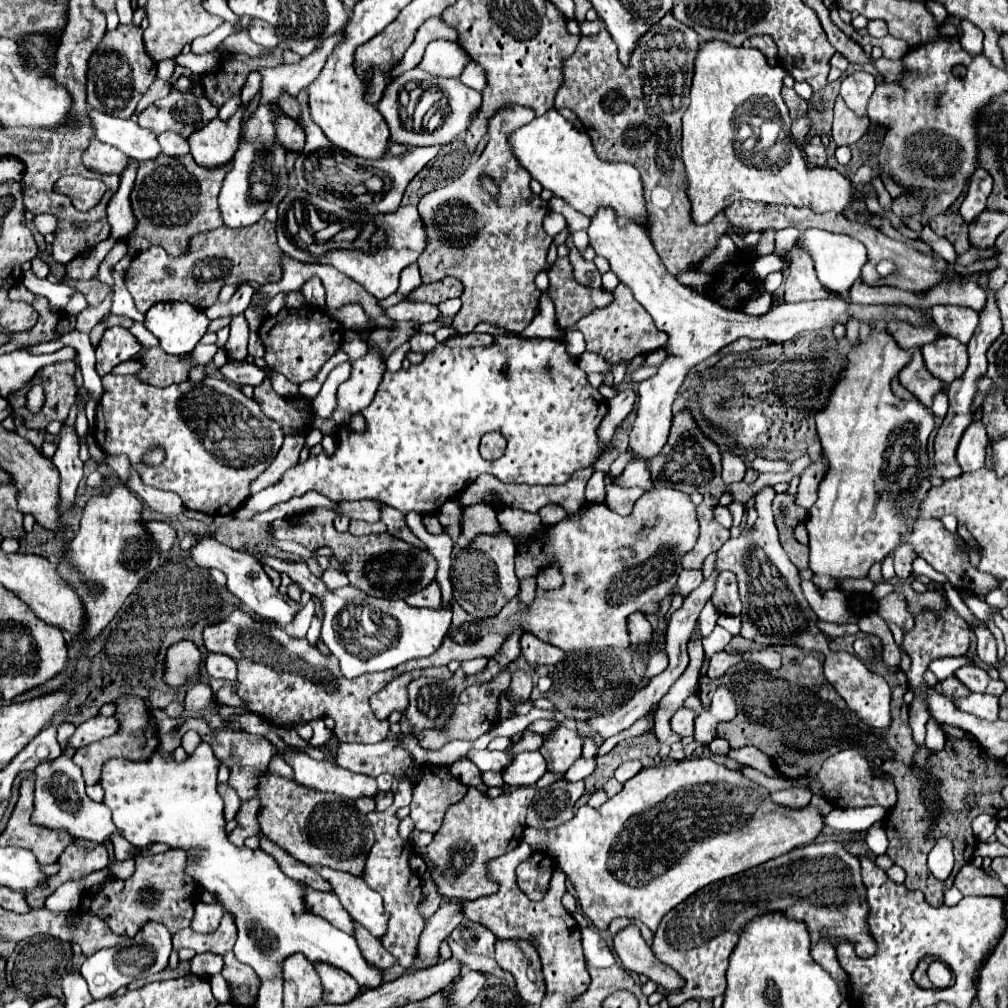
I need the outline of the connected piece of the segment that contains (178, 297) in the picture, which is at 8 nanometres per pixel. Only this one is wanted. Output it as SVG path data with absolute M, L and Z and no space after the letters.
M261 219L257 225L245 229L229 229L223 225L211 233L197 235L191 241L189 253L179 259L169 257L165 249L157 245L137 253L125 273L125 284L136 308L143 314L160 301L187 301L197 309L207 309L215 303L219 289L227 283L239 285L243 281L257 281L263 285L279 281L279 257L281 249L277 247L275 225L271 221Z

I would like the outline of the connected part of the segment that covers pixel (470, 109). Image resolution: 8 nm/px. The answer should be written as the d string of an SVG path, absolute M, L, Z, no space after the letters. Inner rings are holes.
M413 69L413 71L407 71L399 77L395 77L389 85L387 85L387 91L383 93L383 99L379 101L379 113L385 117L387 125L389 125L389 131L391 131L391 141L393 143L403 143L403 145L413 145L413 147L431 147L431 145L447 145L455 139L461 139L465 135L465 131L469 129L469 121L471 117L481 109L481 103L483 103L483 95L475 89L469 89L467 85L463 85L459 79L439 79L435 75L429 75L421 69ZM409 81L423 81L423 83L435 83L443 89L443 93L449 97L449 105L451 105L451 113L445 115L445 121L443 125L437 127L433 133L415 133L415 131L409 131L409 129L403 129L401 125L401 117L399 117L399 107L393 107L393 105L399 105L397 103L397 97L399 97L399 91L401 91L401 85L407 85Z

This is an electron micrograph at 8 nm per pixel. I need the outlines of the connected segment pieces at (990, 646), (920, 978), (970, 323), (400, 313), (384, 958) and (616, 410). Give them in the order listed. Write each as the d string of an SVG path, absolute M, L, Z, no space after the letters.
M975 629L975 635L977 635L977 657L979 657L979 661L985 663L987 667L995 667L999 661L995 637L987 629Z
M923 957L923 959L919 961L919 965L917 965L916 970L912 975L912 978L916 982L916 984L926 989L932 988L933 986L926 974L929 963L931 963L931 959L933 959L933 957Z
M935 305L929 309L933 321L937 327L961 343L969 343L969 337L973 335L977 327L977 311L969 307L959 307L959 305Z
M401 301L391 309L391 315L395 321L415 321L415 323L431 323L439 317L439 311L435 305L429 303L409 303Z
M357 925L357 933L355 933L353 937L355 937L355 941L357 941L363 957L365 957L369 963L373 963L373 965L377 965L377 967L381 967L381 969L397 963L397 959L395 959L393 955L389 955L389 953L385 951L385 947L381 945L381 941L379 941L377 937L369 935L365 927Z
M623 389L617 397L613 397L613 399L609 401L609 413L607 413L605 421L603 421L601 427L599 427L599 437L601 437L603 443L613 437L617 425L633 411L635 399L637 399L637 395L635 395L633 389Z

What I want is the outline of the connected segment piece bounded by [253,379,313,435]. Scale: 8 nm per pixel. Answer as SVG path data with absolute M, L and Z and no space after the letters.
M265 379L261 387L253 391L253 401L261 405L261 411L271 419L277 421L285 435L289 433L307 433L313 421L311 403L303 397L281 397L273 391L271 381Z

